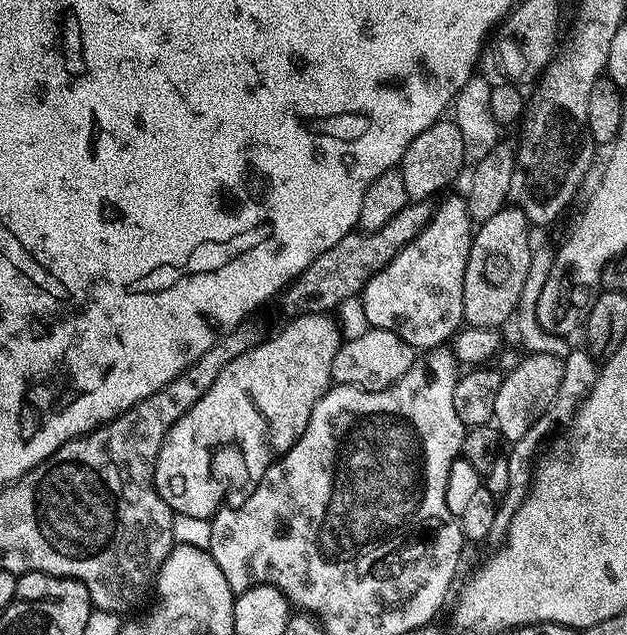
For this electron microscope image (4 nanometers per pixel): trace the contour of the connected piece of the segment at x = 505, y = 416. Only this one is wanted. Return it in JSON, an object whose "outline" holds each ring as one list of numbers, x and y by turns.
{"outline":[[528,353,511,371,503,374,501,388,497,388,497,404,493,404,493,425,508,443,520,440,547,409,555,402,557,388,561,388,563,359,552,354]]}

